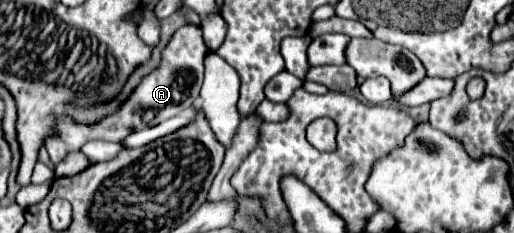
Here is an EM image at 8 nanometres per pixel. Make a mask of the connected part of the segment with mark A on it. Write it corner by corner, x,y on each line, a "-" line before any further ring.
185,25
181,27
169,45
163,51
161,67
147,75
141,85
135,89
135,93
129,97
129,101
111,117
101,121
99,125
85,127
77,125
73,121
65,121
59,125
61,137
49,137
45,141
45,147
51,155
51,161
57,165
67,151
81,149
85,141
89,139
109,139
109,141
123,141
129,133
141,131
147,127
155,127
161,121
167,121
175,115
179,115
183,109
191,107
195,97
199,97
199,89
203,83
203,59
209,53
209,47
203,41
203,31
199,25

